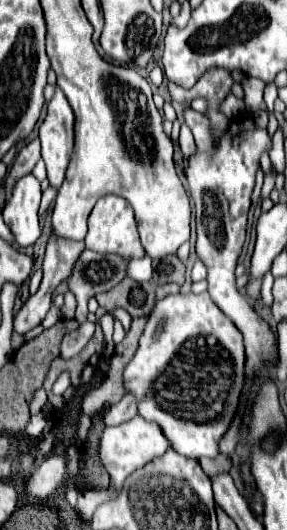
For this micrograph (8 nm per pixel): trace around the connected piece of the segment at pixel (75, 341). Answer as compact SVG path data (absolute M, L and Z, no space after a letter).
M85 321L85 323L81 323L75 331L67 333L67 335L63 337L63 341L61 341L59 357L61 357L61 359L67 359L67 357L77 355L77 353L87 345L87 341L93 337L93 331L95 331L95 323Z

